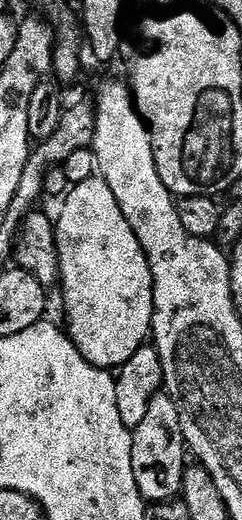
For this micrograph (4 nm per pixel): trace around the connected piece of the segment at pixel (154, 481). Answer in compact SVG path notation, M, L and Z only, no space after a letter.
M160 391L153 396L146 409L146 417L136 429L131 430L132 435L132 470L134 471L134 483L138 483L138 491L145 502L159 503L173 500L181 492L185 484L184 478L184 453L186 457L186 446L184 444L184 432L178 419L178 407L168 397L167 393Z

